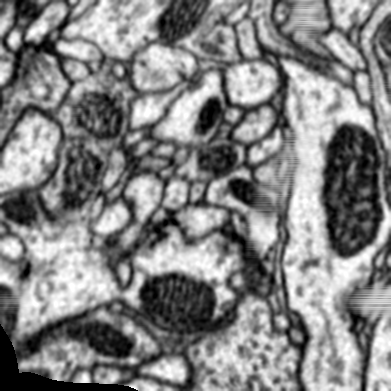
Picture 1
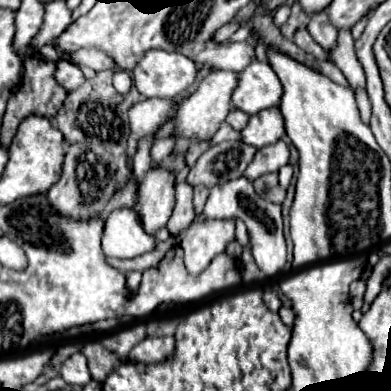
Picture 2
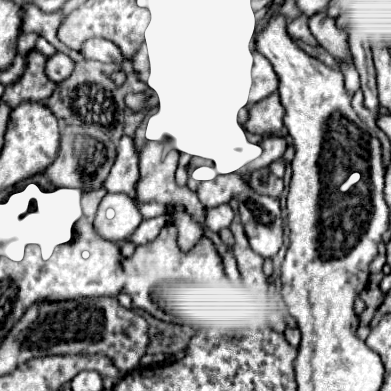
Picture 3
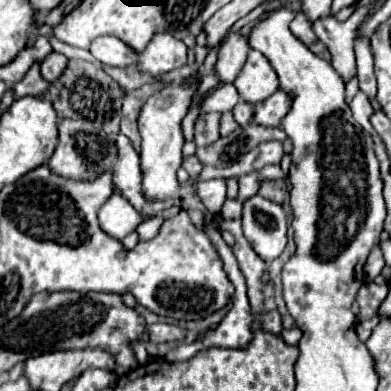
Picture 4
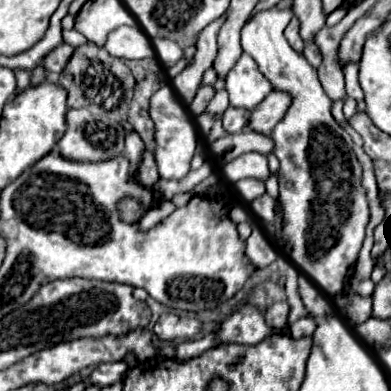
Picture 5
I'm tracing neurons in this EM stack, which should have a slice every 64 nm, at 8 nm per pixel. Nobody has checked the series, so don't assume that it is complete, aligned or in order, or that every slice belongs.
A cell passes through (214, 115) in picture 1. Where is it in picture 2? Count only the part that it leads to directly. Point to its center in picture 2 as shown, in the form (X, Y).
(201, 115)

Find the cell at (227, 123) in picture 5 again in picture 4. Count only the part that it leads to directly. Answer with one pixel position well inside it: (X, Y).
(243, 113)

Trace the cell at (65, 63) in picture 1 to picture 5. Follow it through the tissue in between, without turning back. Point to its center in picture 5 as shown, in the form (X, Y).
(56, 62)

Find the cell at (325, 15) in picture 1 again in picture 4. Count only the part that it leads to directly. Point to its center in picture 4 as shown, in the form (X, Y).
(338, 36)

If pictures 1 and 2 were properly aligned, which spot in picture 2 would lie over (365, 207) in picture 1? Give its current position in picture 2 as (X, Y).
(371, 223)

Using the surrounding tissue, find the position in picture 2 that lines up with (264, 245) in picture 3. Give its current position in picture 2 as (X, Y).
(270, 261)

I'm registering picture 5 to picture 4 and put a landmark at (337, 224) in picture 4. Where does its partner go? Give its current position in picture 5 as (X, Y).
(326, 231)

